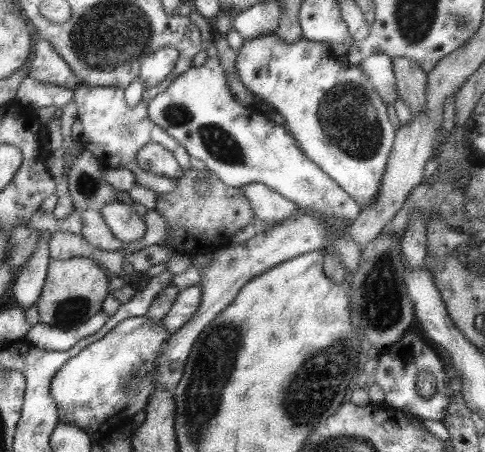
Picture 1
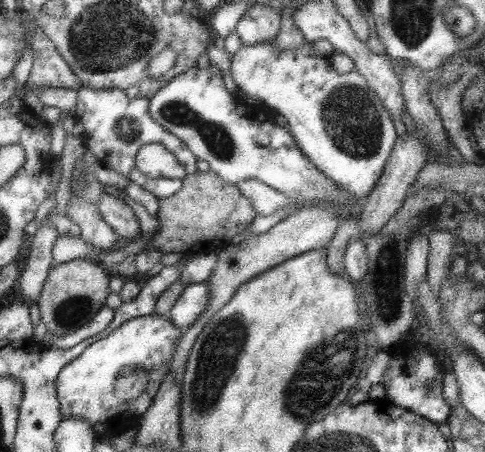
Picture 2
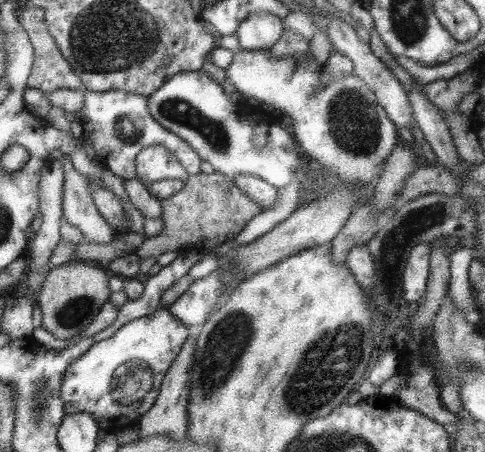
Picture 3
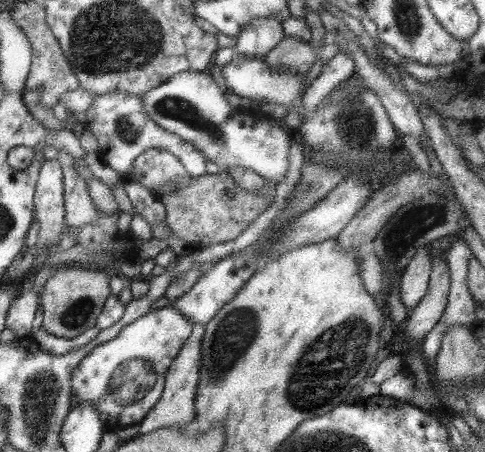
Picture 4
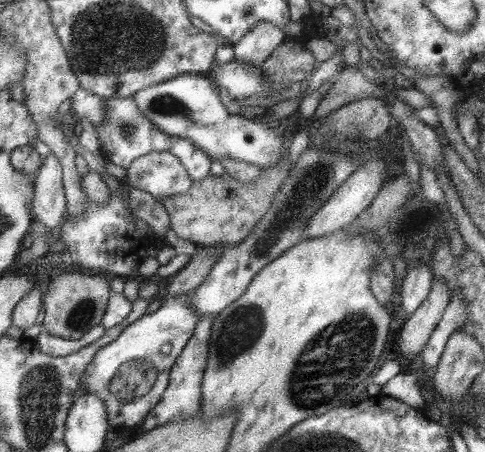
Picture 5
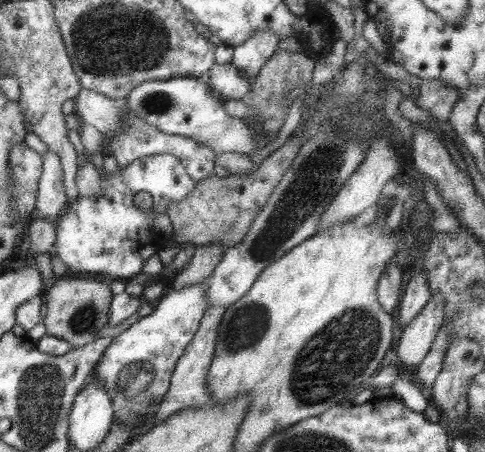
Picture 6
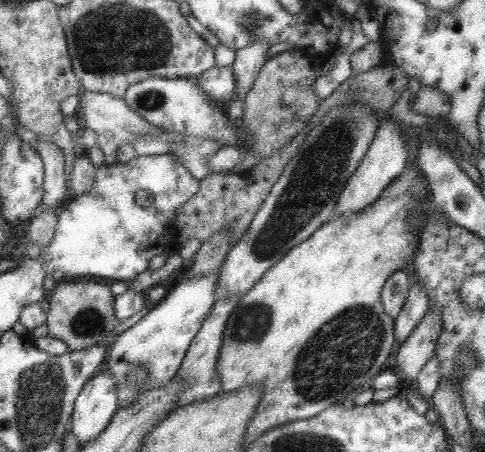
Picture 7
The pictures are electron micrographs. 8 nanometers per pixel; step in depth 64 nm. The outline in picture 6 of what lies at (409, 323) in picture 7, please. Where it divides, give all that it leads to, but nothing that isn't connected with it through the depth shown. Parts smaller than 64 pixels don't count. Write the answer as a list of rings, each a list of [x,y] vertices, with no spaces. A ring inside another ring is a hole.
[[[411,274],[409,282],[403,288],[403,296],[399,302],[399,310],[397,310],[397,326],[405,328],[429,302],[433,294],[429,292],[425,274]]]

